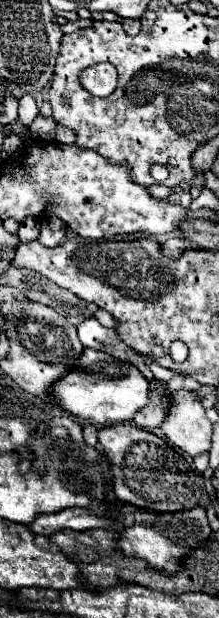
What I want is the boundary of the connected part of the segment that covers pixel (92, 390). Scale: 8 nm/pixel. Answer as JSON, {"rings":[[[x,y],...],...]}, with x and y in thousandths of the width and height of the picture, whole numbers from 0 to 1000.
{"rings":[[[384,565],[356,591],[237,626],[237,639],[283,662],[338,668],[365,678],[429,681],[447,688],[575,688],[612,672],[685,652],[694,620],[603,591],[548,581],[521,581],[493,571]]]}

